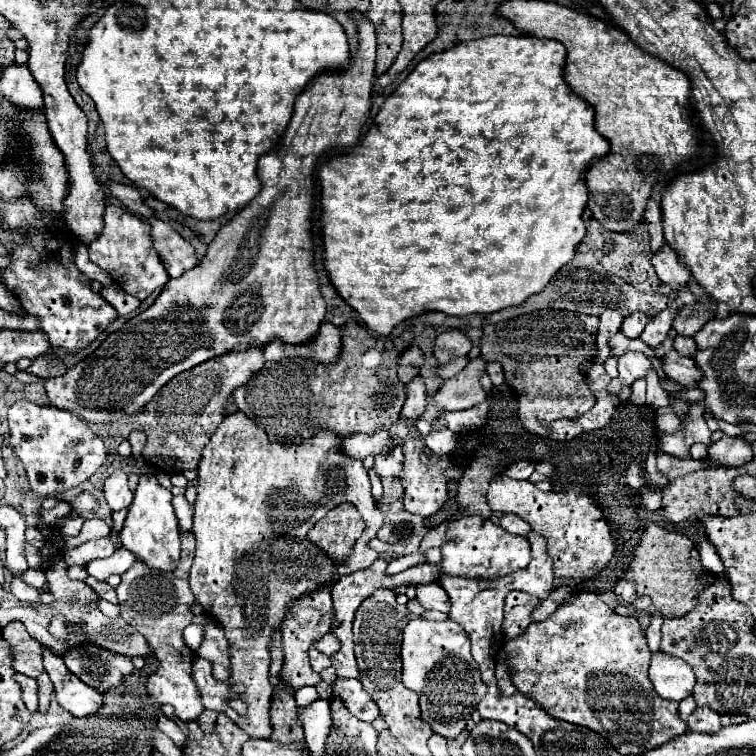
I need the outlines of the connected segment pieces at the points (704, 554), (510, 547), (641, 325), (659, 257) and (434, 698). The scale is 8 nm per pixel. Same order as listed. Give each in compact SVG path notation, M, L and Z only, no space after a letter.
M703 539L703 541L699 543L699 555L701 555L701 563L703 563L705 569L709 569L711 573L717 573L717 575L721 575L721 577L725 577L723 567L721 567L721 559L715 555L715 551L713 551L713 547L709 545L707 539Z
M471 515L451 521L445 533L445 545L441 545L441 571L455 577L469 579L499 579L519 569L525 569L531 561L531 545L527 537L511 535L501 525L495 525L491 519Z
M637 313L637 315L631 315L623 321L621 333L629 339L637 339L641 335L641 331L645 329L645 325L647 325L647 317L643 313Z
M665 245L655 257L653 257L653 267L655 267L655 273L659 275L659 279L669 285L673 291L677 289L685 289L687 287L687 281L691 277L691 273L679 263L677 259L677 253Z
M411 619L403 629L401 661L403 685L419 695L421 719L429 723L433 733L447 739L455 739L465 729L465 723L471 719L477 703L487 693L487 685L481 679L481 671L471 657L471 641L465 631L451 619Z

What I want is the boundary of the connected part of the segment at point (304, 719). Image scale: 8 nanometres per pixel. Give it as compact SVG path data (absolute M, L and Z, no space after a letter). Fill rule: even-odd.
M317 699L305 707L297 707L297 717L305 731L305 741L313 749L315 755L323 755L325 751L325 737L331 731L331 715L329 715L329 701Z

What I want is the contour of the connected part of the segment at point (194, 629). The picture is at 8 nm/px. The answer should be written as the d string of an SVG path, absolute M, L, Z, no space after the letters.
M197 623L187 625L185 631L183 631L183 641L185 641L185 645L191 647L193 651L197 651L197 647L199 647L201 641L203 641L203 637L205 637L205 627L203 627L203 625L197 625Z

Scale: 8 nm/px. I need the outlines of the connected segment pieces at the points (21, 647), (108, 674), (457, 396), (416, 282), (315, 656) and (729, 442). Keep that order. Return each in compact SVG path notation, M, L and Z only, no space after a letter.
M11 621L3 627L3 637L7 639L11 647L11 659L13 669L17 673L25 673L29 677L39 677L43 671L43 659L41 659L41 645L29 637L25 631L25 625L19 621Z
M79 643L61 653L67 669L84 683L105 693L135 671L131 657L107 651L95 643Z
M481 357L471 359L461 373L457 373L453 379L447 379L433 393L431 401L441 411L459 411L479 405L485 399L485 391L479 381L483 373L485 373L483 359Z
M489 35L433 53L419 61L397 91L387 97L363 143L343 155L339 153L331 157L331 161L319 169L325 267L337 293L361 315L371 331L389 335L397 323L425 311L443 311L447 315L463 317L471 313L495 313L509 305L521 305L529 295L541 293L555 273L575 257L577 245L587 233L583 223L583 211L589 201L585 173L593 159L603 159L611 151L609 141L595 129L593 105L567 85L565 59L567 51L563 43L531 35Z
M310 648L308 655L312 669L317 673L321 673L321 671L332 665L330 657L317 651L317 649Z
M725 435L721 441L709 445L709 453L703 463L709 467L739 467L749 459L753 459L749 443L743 437Z

